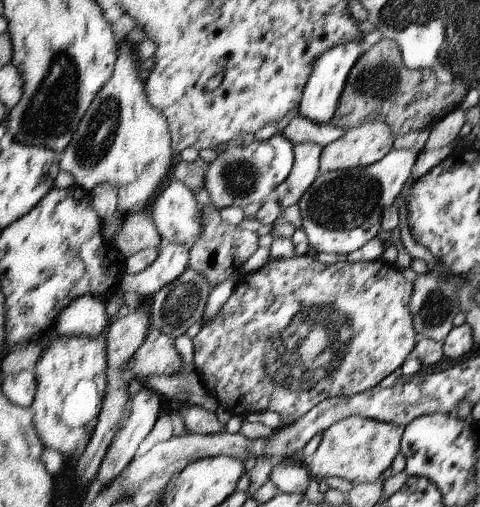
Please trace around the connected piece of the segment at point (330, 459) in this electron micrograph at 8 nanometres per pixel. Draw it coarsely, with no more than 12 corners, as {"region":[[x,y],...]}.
{"region":[[357,415],[332,424],[311,478],[382,479],[405,426]]}

